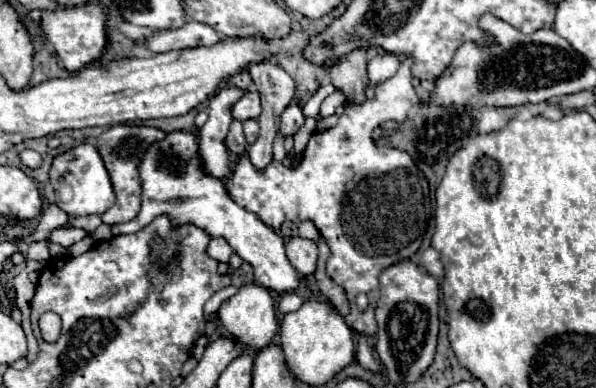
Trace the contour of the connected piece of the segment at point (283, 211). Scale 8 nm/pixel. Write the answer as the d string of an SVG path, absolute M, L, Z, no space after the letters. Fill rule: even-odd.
M404 60L400 70L392 78L376 86L376 94L372 100L364 100L362 104L346 102L344 114L338 118L338 124L334 128L324 130L324 132L314 132L310 136L310 142L296 168L284 166L282 162L272 160L266 168L258 170L250 162L248 156L242 156L230 180L230 198L238 206L250 212L256 212L258 218L264 224L272 226L274 230L280 230L284 222L300 224L304 220L312 220L316 224L316 228L328 240L328 246L332 252L326 264L326 274L346 290L348 300L350 300L350 314L346 316L346 322L350 328L358 332L368 332L368 334L376 332L374 308L380 296L380 288L378 288L380 272L400 260L400 250L404 248L400 244L408 244L408 258L410 258L420 248L420 242L426 232L426 210L424 210L424 190L428 186L426 176L422 174L422 170L418 170L418 166L414 164L408 152L398 150L398 148L376 146L372 140L372 130L378 124L386 120L394 120L394 122L404 120L408 110L420 102L420 98L416 96L412 88L410 66L412 62ZM358 294L366 294L370 300L364 312L358 310L354 302Z

